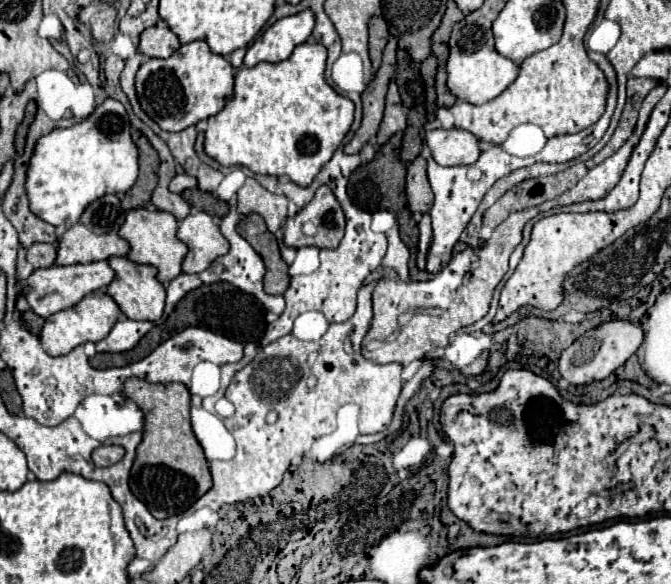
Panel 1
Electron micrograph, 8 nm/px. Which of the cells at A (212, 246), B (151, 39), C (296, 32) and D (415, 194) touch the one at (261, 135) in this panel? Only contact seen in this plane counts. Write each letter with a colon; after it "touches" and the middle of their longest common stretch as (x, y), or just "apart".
A: apart
B: apart
C: touches (277, 61)
D: apart

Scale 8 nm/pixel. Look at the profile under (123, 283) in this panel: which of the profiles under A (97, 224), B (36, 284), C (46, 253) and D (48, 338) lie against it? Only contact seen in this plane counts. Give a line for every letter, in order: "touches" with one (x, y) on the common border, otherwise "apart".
A: touches (115, 255)
B: touches (114, 273)
C: apart
D: touches (114, 301)

